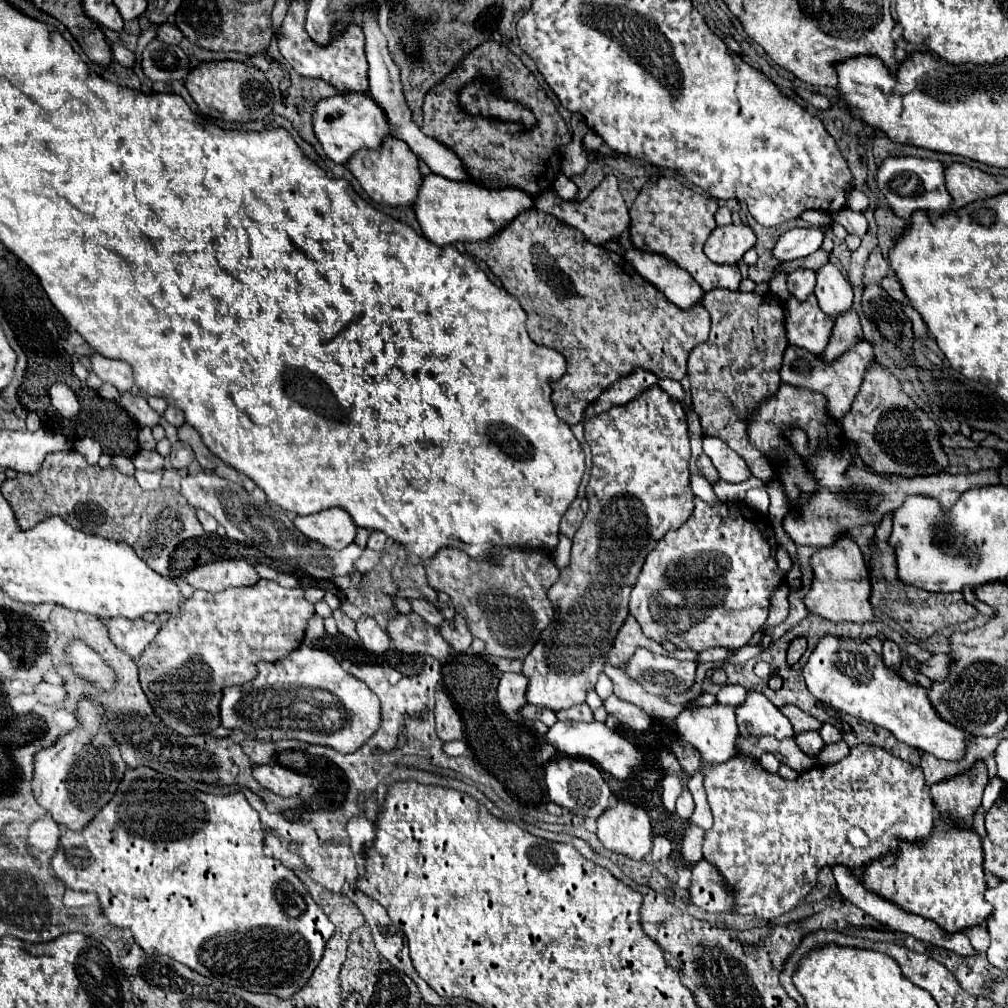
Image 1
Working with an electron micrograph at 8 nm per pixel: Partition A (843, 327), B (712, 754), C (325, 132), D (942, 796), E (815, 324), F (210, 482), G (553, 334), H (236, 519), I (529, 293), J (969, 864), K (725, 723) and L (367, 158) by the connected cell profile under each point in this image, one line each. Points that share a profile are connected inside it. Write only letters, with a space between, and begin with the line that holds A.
A
B K
C
D
E
F H
G I
J
L

